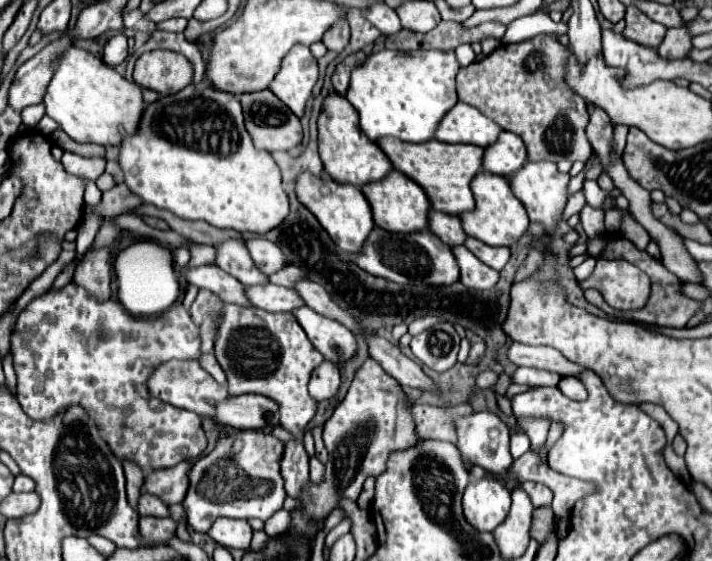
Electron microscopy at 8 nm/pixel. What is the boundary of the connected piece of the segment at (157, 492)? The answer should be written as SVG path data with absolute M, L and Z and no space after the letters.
M180 462L172 468L166 468L166 470L148 472L140 492L142 494L148 492L152 496L158 496L168 506L182 502L184 496L186 496L186 490L188 490L188 470L190 470L190 466L192 466L190 462Z

